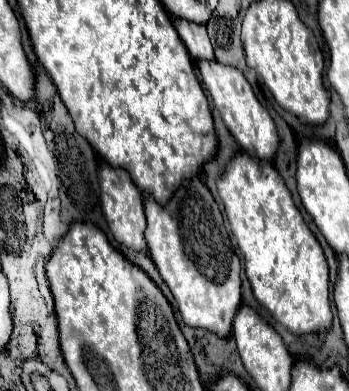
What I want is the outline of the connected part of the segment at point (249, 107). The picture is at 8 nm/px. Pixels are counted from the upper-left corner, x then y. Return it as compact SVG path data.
M199 61L199 71L201 71L201 79L203 79L205 87L211 93L211 99L213 99L215 107L221 113L221 119L223 119L225 127L235 137L239 147L245 153L249 153L257 159L273 161L273 157L277 153L277 147L279 147L277 127L275 127L269 111L257 101L257 97L251 89L249 81L245 79L245 75L239 69L233 69L229 65L217 63L217 61Z

